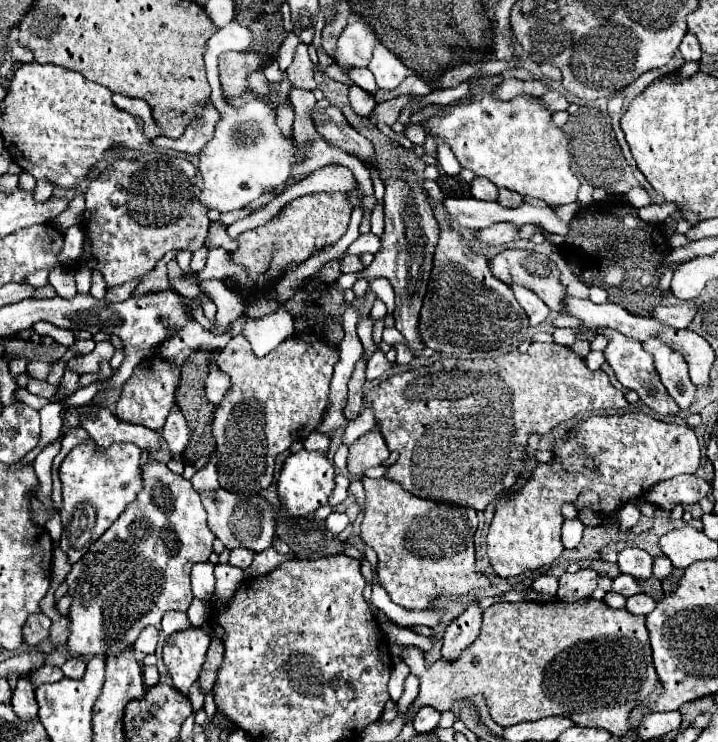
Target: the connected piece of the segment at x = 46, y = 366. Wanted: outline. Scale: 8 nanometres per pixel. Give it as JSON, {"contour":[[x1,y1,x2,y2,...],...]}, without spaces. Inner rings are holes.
{"contour":[[35,361,35,363,29,363,27,365,27,373,31,375,31,377,35,377,35,379,47,379,47,375,51,373,51,367,55,365,57,361,53,361,53,363,49,363,49,361]]}

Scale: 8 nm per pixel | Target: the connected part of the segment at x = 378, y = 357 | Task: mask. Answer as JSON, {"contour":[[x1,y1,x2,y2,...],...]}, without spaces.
{"contour":[[377,349,375,355,367,363,367,379,375,381,377,377,385,375,385,371,389,371,389,367,391,367,391,363,385,359,385,353,381,349]]}

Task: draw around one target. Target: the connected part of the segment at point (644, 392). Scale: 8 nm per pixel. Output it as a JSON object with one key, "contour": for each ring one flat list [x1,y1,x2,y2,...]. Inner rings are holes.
{"contour":[[597,329,595,333,603,333,603,335,609,337,609,345,605,349,605,357,607,357,607,363,613,367,615,377,621,381,623,387,637,391,639,397,641,397,641,403,645,403,647,407,651,407,653,411,657,411,661,415,675,415,679,411,679,405,671,399,671,395,663,387,663,383,659,381,659,375,655,373,653,357,647,351,643,351,639,341,623,337,621,333,615,333,615,331,609,331,609,329]]}

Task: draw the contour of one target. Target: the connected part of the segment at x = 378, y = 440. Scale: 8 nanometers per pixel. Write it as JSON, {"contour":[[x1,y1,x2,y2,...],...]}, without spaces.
{"contour":[[381,427,361,435,355,443,349,447,349,459,347,469,353,477,361,477,365,469,381,465,389,457,389,447,381,435]]}

